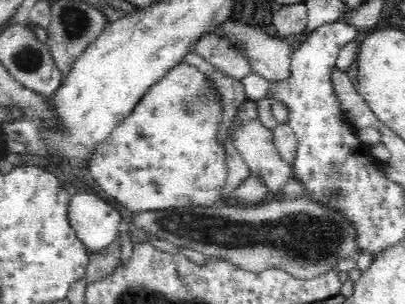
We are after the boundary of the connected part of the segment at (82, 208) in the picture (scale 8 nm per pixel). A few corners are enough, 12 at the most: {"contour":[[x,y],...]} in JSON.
{"contour":[[91,193],[69,195],[69,226],[89,253],[117,242],[121,213]]}

